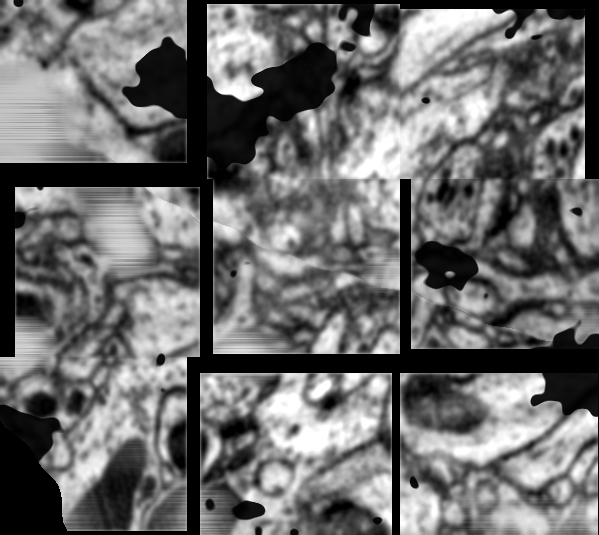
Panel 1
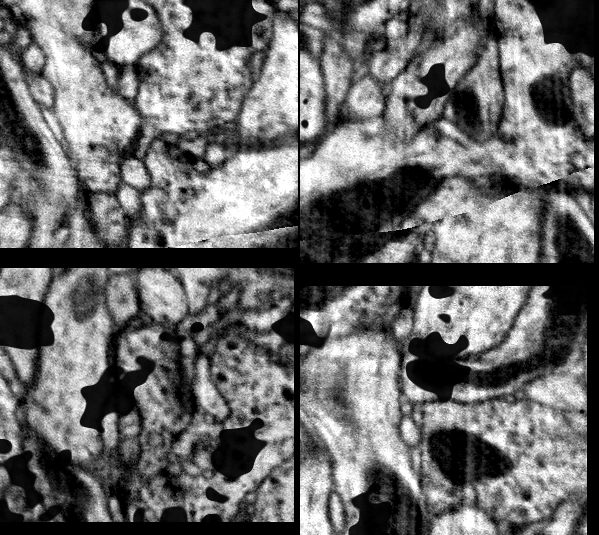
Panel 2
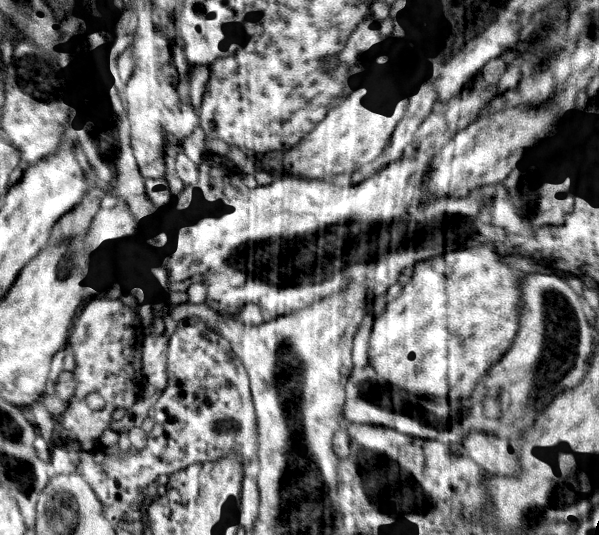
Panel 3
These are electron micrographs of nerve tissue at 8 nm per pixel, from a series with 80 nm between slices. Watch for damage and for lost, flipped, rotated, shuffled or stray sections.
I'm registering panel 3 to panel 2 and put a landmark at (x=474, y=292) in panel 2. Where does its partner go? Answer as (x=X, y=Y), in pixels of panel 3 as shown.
(x=452, y=325)

